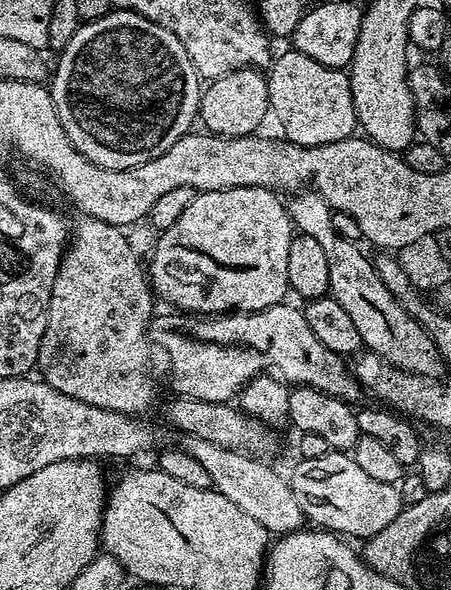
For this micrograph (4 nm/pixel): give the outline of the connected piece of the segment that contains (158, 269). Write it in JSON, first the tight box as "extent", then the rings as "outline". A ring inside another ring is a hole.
{"extent":[147,188,294,316],"outline":[[[224,188],[196,193],[191,206],[183,210],[175,226],[156,237],[153,261],[147,264],[151,291],[158,301],[166,300],[173,307],[170,309],[181,314],[216,316],[275,306],[291,292],[287,278],[287,250],[291,250],[294,235],[286,201],[269,188]]]}

